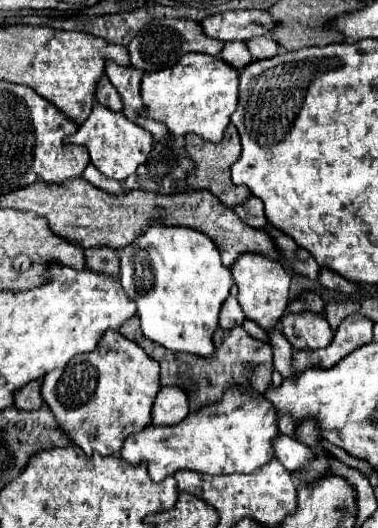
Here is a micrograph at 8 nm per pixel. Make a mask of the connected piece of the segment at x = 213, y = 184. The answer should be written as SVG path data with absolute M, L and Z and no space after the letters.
M228 125L224 131L224 139L220 143L210 143L204 141L198 135L186 135L186 151L190 153L190 157L196 163L196 173L190 175L188 183L194 189L206 189L212 195L216 195L226 207L236 207L238 203L244 203L250 197L250 189L248 187L238 187L232 183L230 179L230 167L232 163L240 157L240 137L234 125Z

